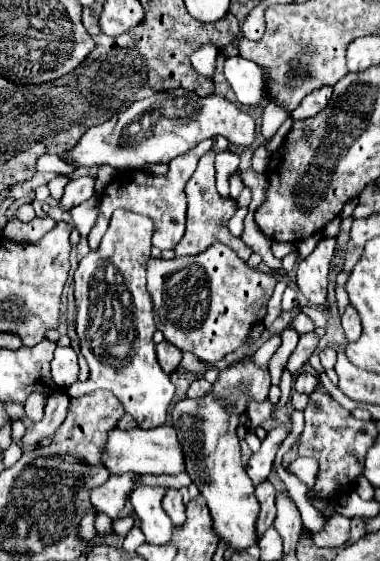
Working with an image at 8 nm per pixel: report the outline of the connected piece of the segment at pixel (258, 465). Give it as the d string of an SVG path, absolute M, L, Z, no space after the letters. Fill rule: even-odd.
M278 425L272 431L268 431L266 439L262 441L260 451L252 453L252 457L248 461L248 467L246 467L246 473L250 475L254 485L258 485L260 481L264 481L270 475L274 457L276 457L278 449L280 449L280 445L286 437L288 437L288 429L284 425Z

